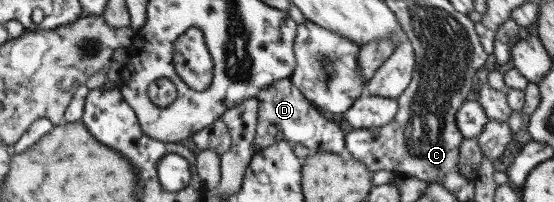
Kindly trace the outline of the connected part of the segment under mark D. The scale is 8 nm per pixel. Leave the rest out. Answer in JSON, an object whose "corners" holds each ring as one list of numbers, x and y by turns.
{"corners":[[288,78,274,81,272,85,260,89,255,95,257,99,257,123,255,126,252,151,258,152,276,141,287,141,291,146,296,143,304,145,311,153,324,152,344,154,344,126,325,119,309,101,302,96,298,88]]}

